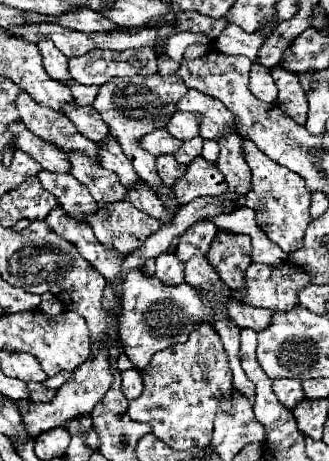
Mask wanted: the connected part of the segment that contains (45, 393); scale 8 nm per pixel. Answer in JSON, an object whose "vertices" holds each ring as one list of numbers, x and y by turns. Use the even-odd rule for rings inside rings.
{"vertices":[[27,382,27,390,31,402,49,402,49,398,53,398,55,394,55,390,47,390,43,384,37,382]]}

